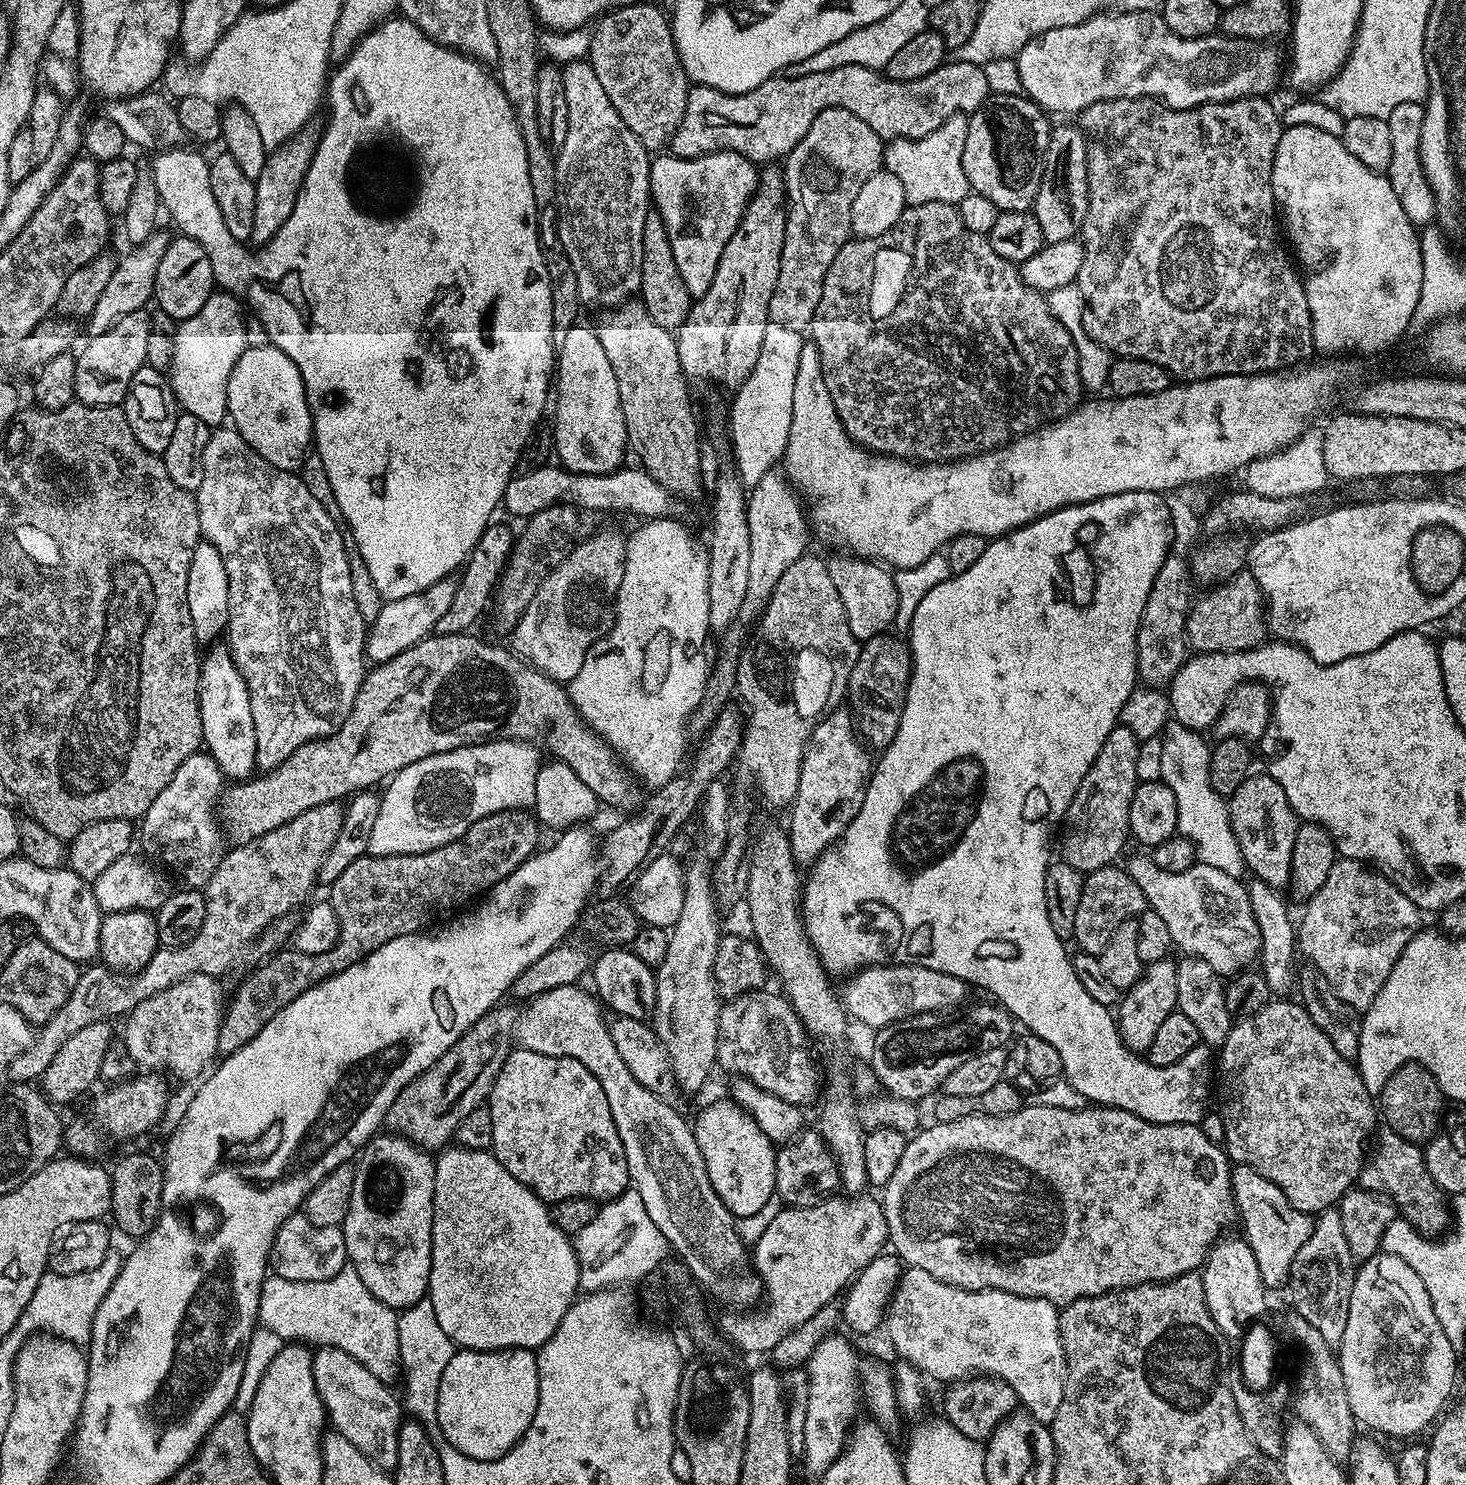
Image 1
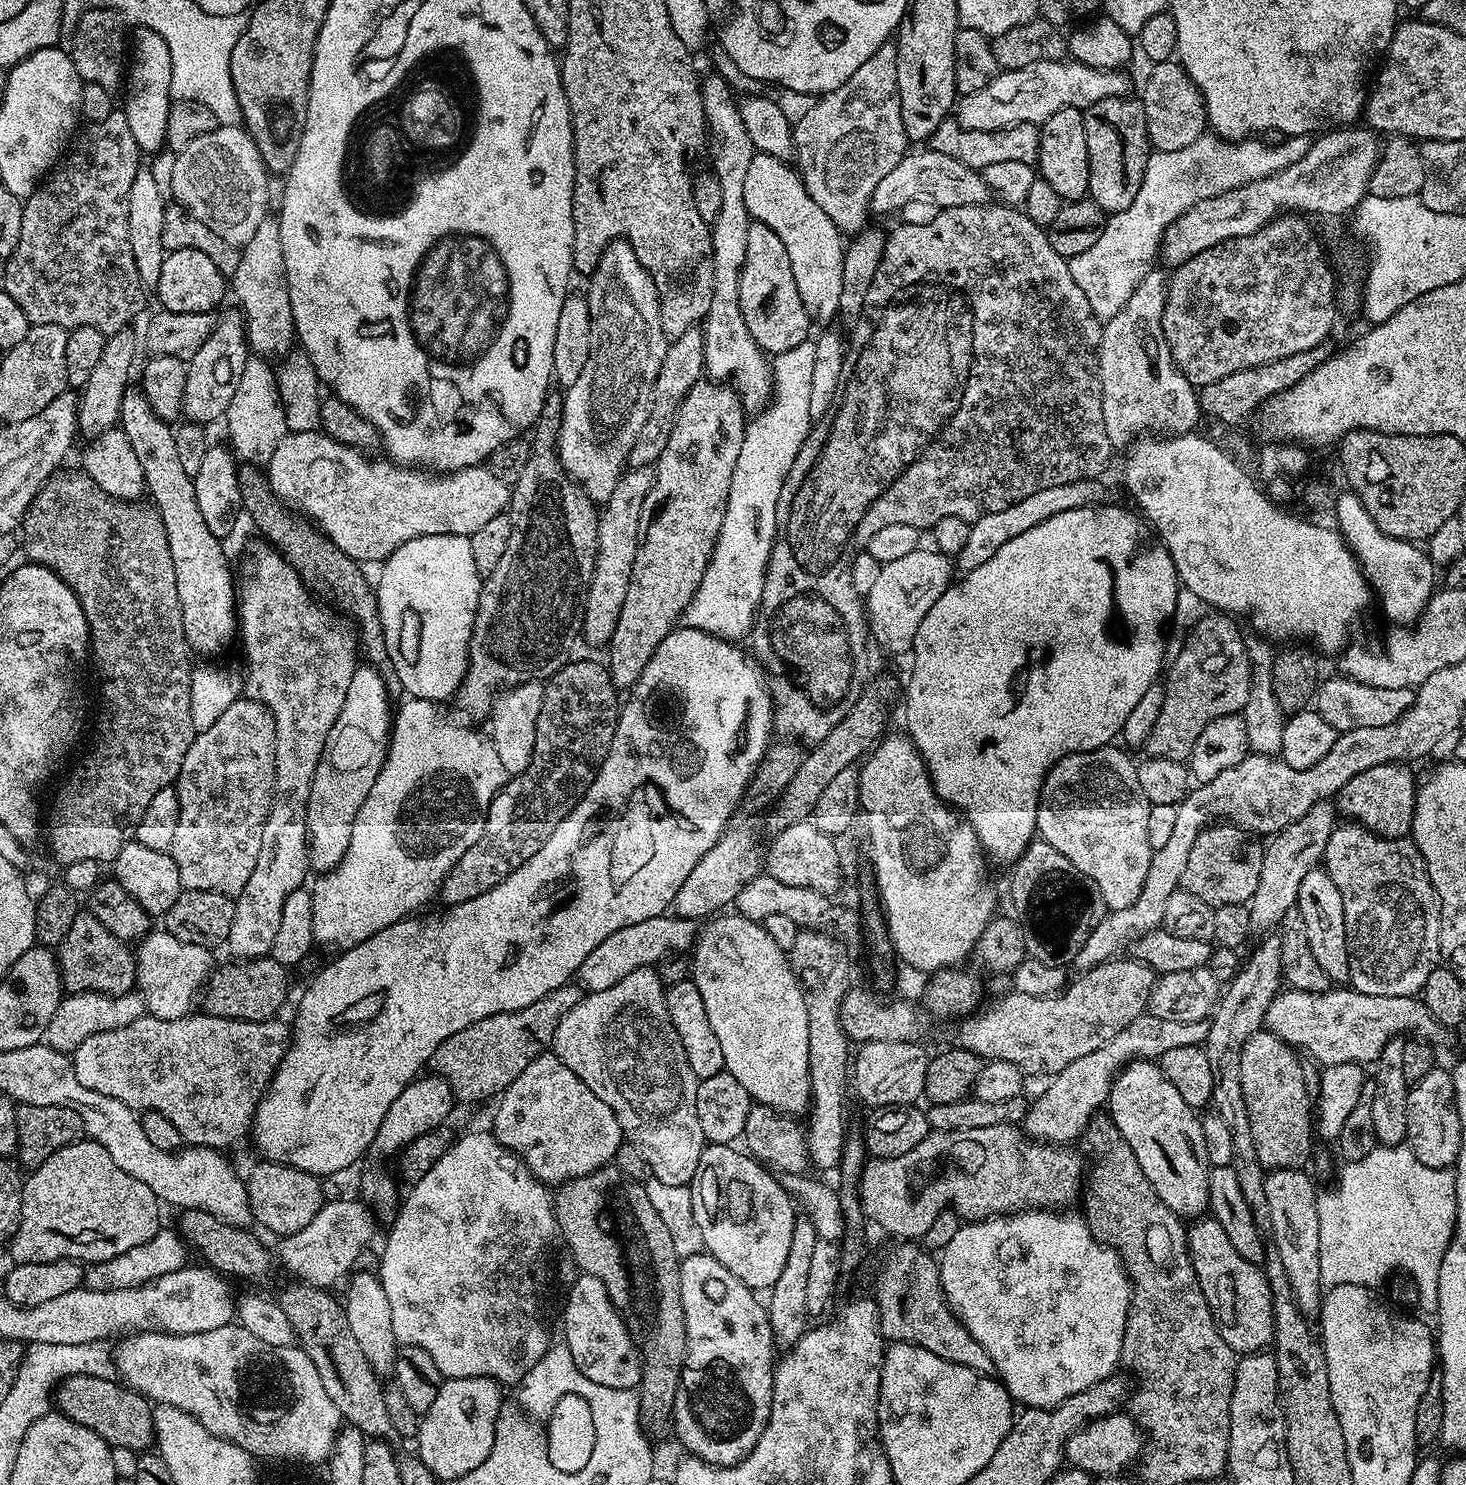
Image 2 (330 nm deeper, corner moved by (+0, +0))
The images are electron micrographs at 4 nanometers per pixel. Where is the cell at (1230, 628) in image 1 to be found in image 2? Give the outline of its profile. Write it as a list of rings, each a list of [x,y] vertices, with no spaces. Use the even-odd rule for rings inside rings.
[[[1205,614],[1187,629],[1180,646],[1180,653],[1171,657],[1170,667],[1162,680],[1164,686],[1162,714],[1158,714],[1158,722],[1154,722],[1154,730],[1150,730],[1148,740],[1142,746],[1143,751],[1148,751],[1145,753],[1149,757],[1187,761],[1194,750],[1194,742],[1198,742],[1202,730],[1206,730],[1206,726],[1214,722],[1214,718],[1243,713],[1246,698],[1250,698],[1252,671],[1248,661],[1248,651],[1244,645],[1245,633],[1240,633],[1239,626],[1232,620],[1235,619],[1228,614]]]

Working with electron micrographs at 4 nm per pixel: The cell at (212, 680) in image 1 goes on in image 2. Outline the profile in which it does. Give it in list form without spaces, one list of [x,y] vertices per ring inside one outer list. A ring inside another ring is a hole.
[[[129,387],[122,398],[120,431],[126,434],[130,446],[142,465],[145,489],[156,499],[154,510],[160,515],[160,520],[166,530],[166,542],[170,546],[170,558],[174,562],[174,578],[178,582],[178,602],[182,606],[182,622],[184,637],[188,639],[189,649],[200,652],[216,652],[224,648],[238,632],[238,588],[232,585],[232,568],[228,565],[228,556],[224,553],[221,537],[210,534],[202,514],[198,511],[198,502],[194,494],[194,477],[186,474],[182,461],[178,458],[176,433],[169,421],[158,418],[154,410],[150,410],[150,402],[146,402],[146,394],[139,387]]]

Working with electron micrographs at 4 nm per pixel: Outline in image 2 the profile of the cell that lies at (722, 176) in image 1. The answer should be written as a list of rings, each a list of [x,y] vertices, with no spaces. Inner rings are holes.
[[[759,222],[750,226],[748,253],[740,275],[740,305],[754,342],[765,353],[794,350],[794,346],[809,339],[810,318],[806,306],[802,306],[802,298],[798,298],[798,282],[794,282],[794,270],[790,270],[790,254],[786,254],[782,238],[770,226]]]

